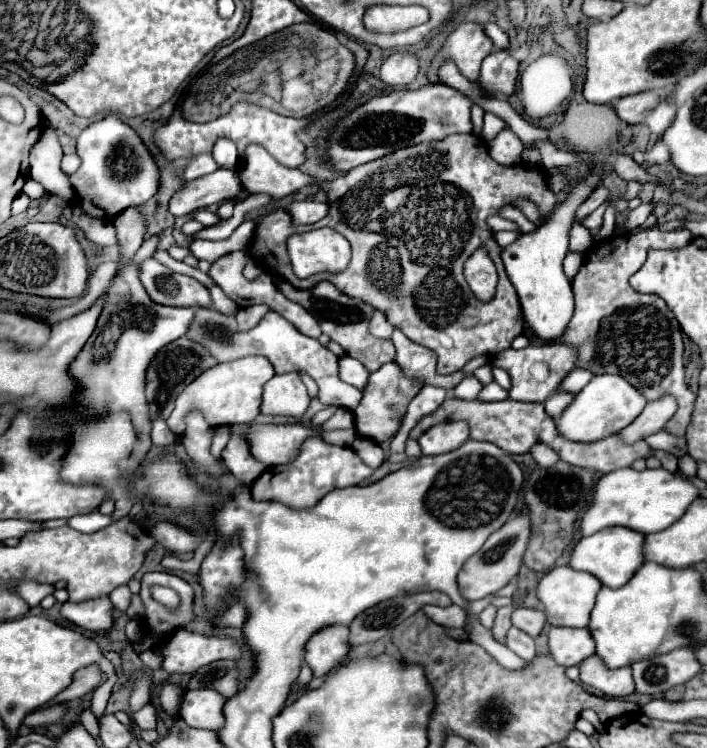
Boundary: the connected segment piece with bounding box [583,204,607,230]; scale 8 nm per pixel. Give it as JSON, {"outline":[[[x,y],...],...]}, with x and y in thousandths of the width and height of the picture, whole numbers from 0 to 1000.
{"outline":[[[850,273],[839,286],[833,286],[827,294],[825,294],[825,302],[830,302],[833,307],[842,307],[842,305],[850,305],[853,299],[853,283],[856,283],[859,273]]]}

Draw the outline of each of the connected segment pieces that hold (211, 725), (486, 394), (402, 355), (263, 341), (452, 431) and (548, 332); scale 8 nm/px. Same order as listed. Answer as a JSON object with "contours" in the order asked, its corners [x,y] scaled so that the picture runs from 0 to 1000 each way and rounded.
{"contours":[[[[264,922],[253,957],[267,971],[310,976],[318,965],[315,957],[318,939],[321,939],[318,930],[307,928],[307,922]]],[[[703,511],[689,513],[678,524],[678,535],[683,535],[683,537],[700,537],[700,535],[714,535],[714,532],[717,532],[717,521],[711,521]]],[[[559,441],[553,455],[562,465],[559,487],[567,492],[567,497],[576,505],[595,508],[598,513],[610,513],[610,516],[624,516],[629,521],[644,519],[655,508],[655,497],[644,497],[644,500],[635,500],[635,503],[618,500],[615,497],[618,473],[612,468],[601,465],[601,463],[581,457],[567,441]]],[[[281,412],[264,444],[264,452],[287,460],[301,473],[301,479],[307,479],[310,484],[324,484],[324,481],[335,481],[344,476],[355,476],[355,473],[369,473],[386,487],[392,500],[434,497],[451,516],[451,535],[463,543],[471,540],[471,543],[482,543],[491,548],[502,548],[508,540],[508,521],[479,508],[479,479],[468,468],[454,463],[446,452],[429,449],[423,441],[417,441],[414,433],[409,433],[403,425],[397,425],[397,420],[386,414],[380,414],[358,441],[335,444],[330,422],[315,422],[304,414]]],[[[658,561],[646,564],[624,564],[610,570],[601,580],[593,583],[595,604],[604,610],[629,607],[646,602],[663,586],[663,570]]],[[[842,222],[842,227],[833,235],[822,238],[813,246],[813,251],[802,262],[802,267],[796,273],[791,273],[777,286],[777,291],[771,291],[771,299],[765,305],[760,305],[760,310],[737,313],[737,318],[731,324],[711,332],[711,337],[709,337],[720,374],[726,377],[731,393],[734,393],[743,430],[748,433],[754,447],[760,452],[765,452],[768,457],[788,455],[799,444],[799,439],[810,422],[810,388],[808,388],[808,377],[802,374],[793,353],[802,340],[805,305],[813,297],[813,281],[839,257],[847,235],[850,235],[850,225]]]]}

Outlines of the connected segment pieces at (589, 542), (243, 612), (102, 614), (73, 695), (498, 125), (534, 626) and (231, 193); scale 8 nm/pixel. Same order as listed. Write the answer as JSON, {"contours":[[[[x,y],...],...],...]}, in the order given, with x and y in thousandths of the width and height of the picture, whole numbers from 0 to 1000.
{"contours":[[[[878,703],[856,706],[856,709],[847,709],[844,714],[839,714],[839,717],[819,722],[819,727],[813,730],[813,735],[808,741],[805,757],[810,757],[813,762],[827,762],[827,765],[844,770],[853,783],[878,786],[884,778],[890,778],[890,773],[912,751],[909,725],[912,725],[912,714],[901,714],[898,709],[884,709]]],[[[330,807],[327,813],[321,813],[313,824],[304,824],[301,832],[310,837],[332,837],[332,840],[344,840],[344,834],[349,832],[352,821],[349,821],[349,810],[347,807]]],[[[154,797],[149,799],[132,799],[132,805],[95,805],[95,810],[89,810],[89,824],[120,840],[129,845],[143,845],[143,842],[154,842],[160,837],[160,826],[157,826],[157,802]]],[[[123,890],[106,898],[103,914],[98,920],[92,920],[72,941],[81,939],[98,939],[98,936],[109,936],[117,933],[123,928],[129,928],[137,917],[143,914],[143,893],[140,890]]],[[[686,152],[680,184],[683,184],[686,190],[694,190],[694,187],[697,187],[709,174],[714,174],[714,171],[717,171],[717,166],[714,166],[706,155],[700,155],[700,152]]],[[[728,813],[723,821],[723,834],[728,840],[737,840],[748,850],[760,853],[771,837],[771,821],[765,816],[751,816],[751,813]]],[[[307,227],[290,238],[276,238],[250,254],[239,267],[239,283],[245,289],[264,289],[281,278],[304,270],[318,270],[335,262],[341,243],[330,227]]]]}

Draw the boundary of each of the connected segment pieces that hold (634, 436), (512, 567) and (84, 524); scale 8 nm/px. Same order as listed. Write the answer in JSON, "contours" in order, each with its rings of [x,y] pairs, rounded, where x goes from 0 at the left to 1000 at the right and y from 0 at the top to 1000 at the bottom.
{"contours":[[[[938,529],[932,535],[921,535],[921,537],[915,537],[912,548],[878,578],[878,586],[884,591],[909,588],[909,586],[938,575],[955,551],[958,551],[958,535],[952,529]]],[[[737,682],[734,687],[723,690],[694,719],[683,727],[683,733],[666,743],[649,765],[649,789],[661,802],[678,802],[692,794],[709,789],[720,775],[726,775],[740,754],[740,741],[745,735],[745,725],[751,717],[751,693],[748,682]]],[[[129,684],[129,687],[117,687],[117,690],[103,690],[98,693],[98,703],[112,709],[112,711],[137,711],[149,703],[157,701],[157,690],[146,690],[143,684]]]]}

